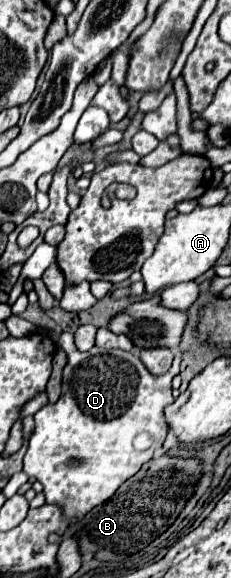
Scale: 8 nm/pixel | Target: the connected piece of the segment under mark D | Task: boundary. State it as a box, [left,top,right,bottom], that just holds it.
[24,332,181,518]

